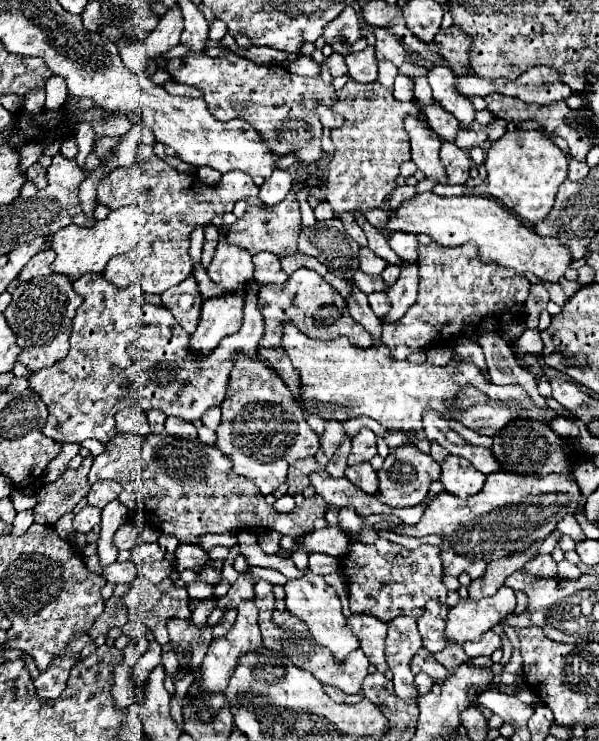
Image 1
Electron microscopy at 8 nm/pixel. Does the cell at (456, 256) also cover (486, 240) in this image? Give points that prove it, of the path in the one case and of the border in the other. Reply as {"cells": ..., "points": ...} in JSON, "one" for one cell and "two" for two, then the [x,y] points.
{"cells":"two","points":[[476,249],[478,251],[480,259],[483,262],[497,263],[498,267],[505,267],[507,270],[515,271],[516,275],[522,275]]}

